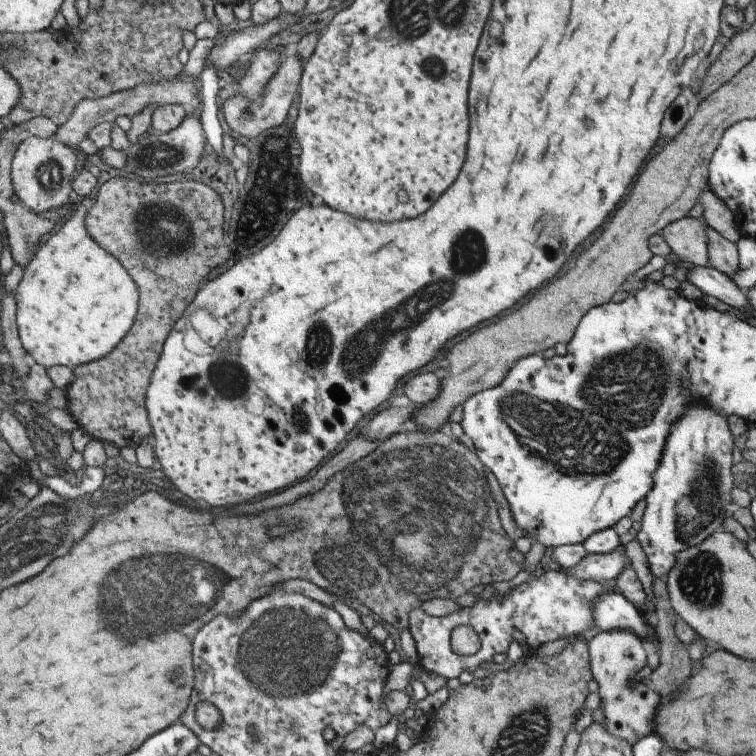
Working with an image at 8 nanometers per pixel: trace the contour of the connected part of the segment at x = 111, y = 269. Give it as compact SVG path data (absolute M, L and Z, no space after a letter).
M87 197L76 200L76 212L64 222L56 234L50 236L36 251L24 269L15 293L17 328L26 353L31 354L44 368L74 367L100 360L110 354L132 328L139 306L139 288L120 262L96 244L86 226L86 214L92 203Z

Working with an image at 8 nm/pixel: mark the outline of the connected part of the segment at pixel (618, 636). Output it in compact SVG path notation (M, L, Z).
M630 630L602 631L589 641L588 652L592 678L599 686L600 708L604 715L602 726L606 728L606 732L620 740L626 740L630 746L649 734L656 733L654 716L658 704L662 704L663 700L656 690L646 687L642 680L637 683L633 681L638 672L647 665L642 640Z

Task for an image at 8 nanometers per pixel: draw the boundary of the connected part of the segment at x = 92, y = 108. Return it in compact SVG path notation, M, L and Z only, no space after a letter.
M186 79L154 81L152 84L138 84L132 90L124 90L124 92L114 92L106 98L84 99L80 101L73 110L72 116L68 122L57 127L54 138L64 144L76 148L77 145L88 138L88 132L94 130L96 126L102 123L111 123L118 116L132 117L146 108L146 106L164 106L165 104L183 105L193 111L198 111L200 106L200 90L196 88L196 82Z

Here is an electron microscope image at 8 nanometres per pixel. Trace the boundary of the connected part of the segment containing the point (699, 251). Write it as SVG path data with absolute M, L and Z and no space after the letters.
M682 217L675 220L662 230L661 234L670 246L670 250L682 262L706 267L709 266L708 256L708 224L706 218Z

